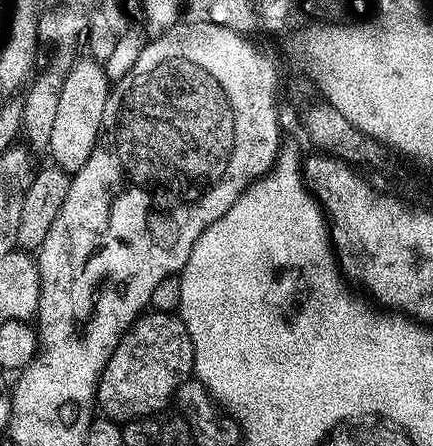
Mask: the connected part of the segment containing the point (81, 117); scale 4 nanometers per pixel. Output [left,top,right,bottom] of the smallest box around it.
[47,56,111,172]

